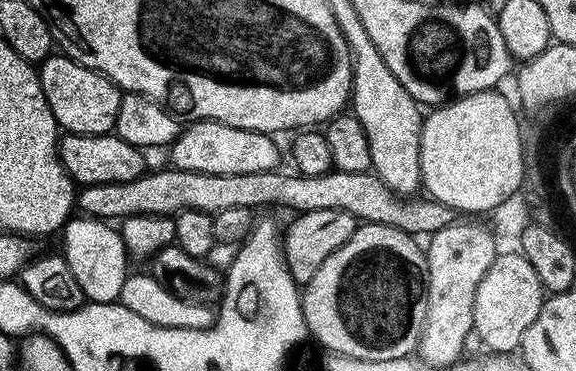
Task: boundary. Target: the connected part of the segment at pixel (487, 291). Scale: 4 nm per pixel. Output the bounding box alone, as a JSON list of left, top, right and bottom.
[474,252,544,354]

